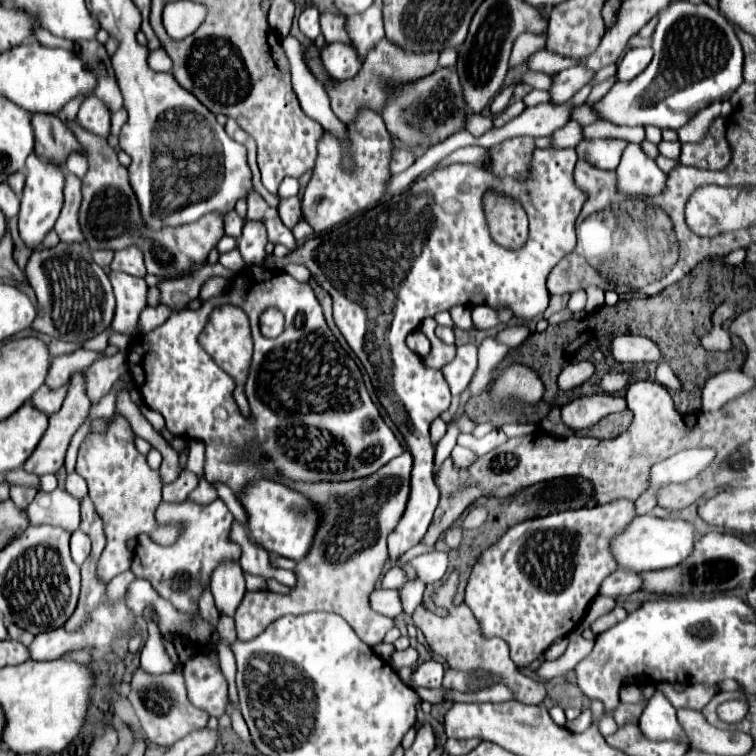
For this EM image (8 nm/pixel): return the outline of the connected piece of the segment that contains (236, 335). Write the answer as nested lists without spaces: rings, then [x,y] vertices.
[[[236,306],[216,308],[212,312],[212,318],[210,318],[206,330],[200,336],[200,344],[236,380],[236,390],[234,390],[236,404],[238,404],[238,408],[242,410],[244,416],[250,416],[250,412],[248,412],[250,410],[248,408],[248,400],[244,396],[244,380],[246,380],[248,366],[250,366],[250,360],[252,360],[252,338],[250,338],[250,326],[248,326],[246,314],[240,308],[236,308]]]

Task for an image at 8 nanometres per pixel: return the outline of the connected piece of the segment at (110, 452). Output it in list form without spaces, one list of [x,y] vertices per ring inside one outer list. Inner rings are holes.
[[[114,414],[114,422],[100,436],[88,436],[80,450],[76,472],[88,482],[90,498],[96,506],[96,512],[104,520],[106,530],[106,548],[98,560],[98,580],[108,584],[116,574],[124,572],[132,564],[132,554],[126,548],[126,542],[138,534],[150,532],[156,526],[156,506],[162,500],[162,478],[158,470],[152,470],[146,462],[146,456],[140,454],[134,446],[134,434],[130,424]]]

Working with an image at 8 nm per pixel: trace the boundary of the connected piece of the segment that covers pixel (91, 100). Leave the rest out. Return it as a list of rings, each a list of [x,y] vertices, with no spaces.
[[[88,96],[78,110],[76,124],[94,136],[106,138],[110,134],[110,112],[96,96]]]

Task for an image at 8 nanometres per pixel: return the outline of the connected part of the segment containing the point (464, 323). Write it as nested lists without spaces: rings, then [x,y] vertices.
[[[454,306],[450,310],[450,316],[454,320],[454,326],[458,326],[462,330],[470,330],[472,328],[472,316],[470,316],[470,308],[468,306]]]

